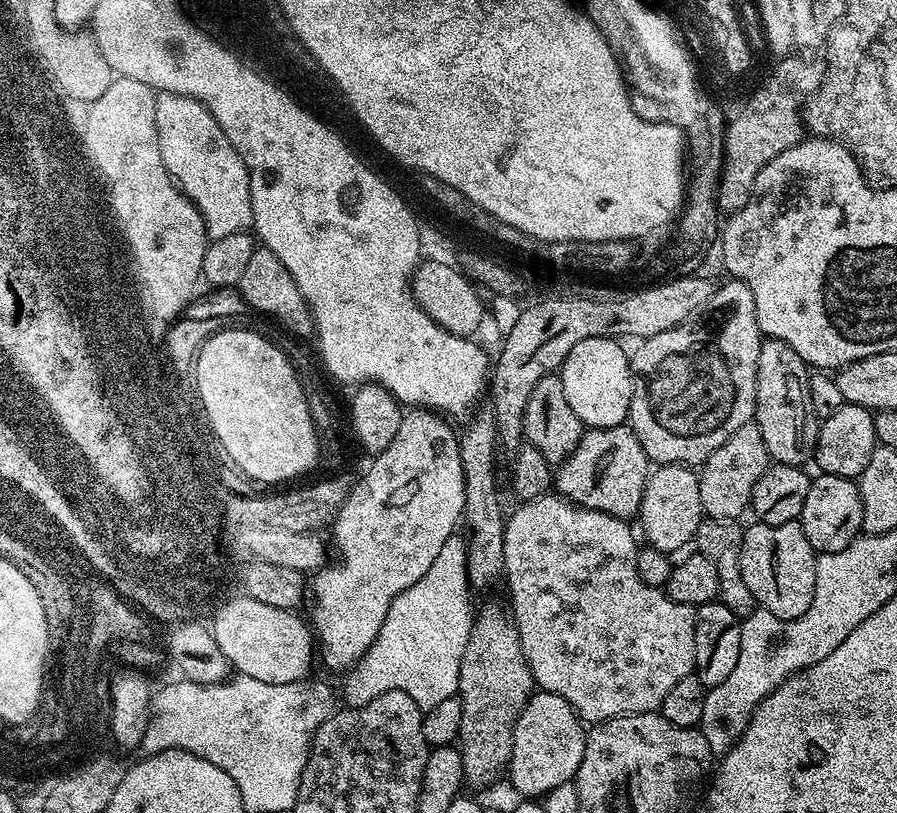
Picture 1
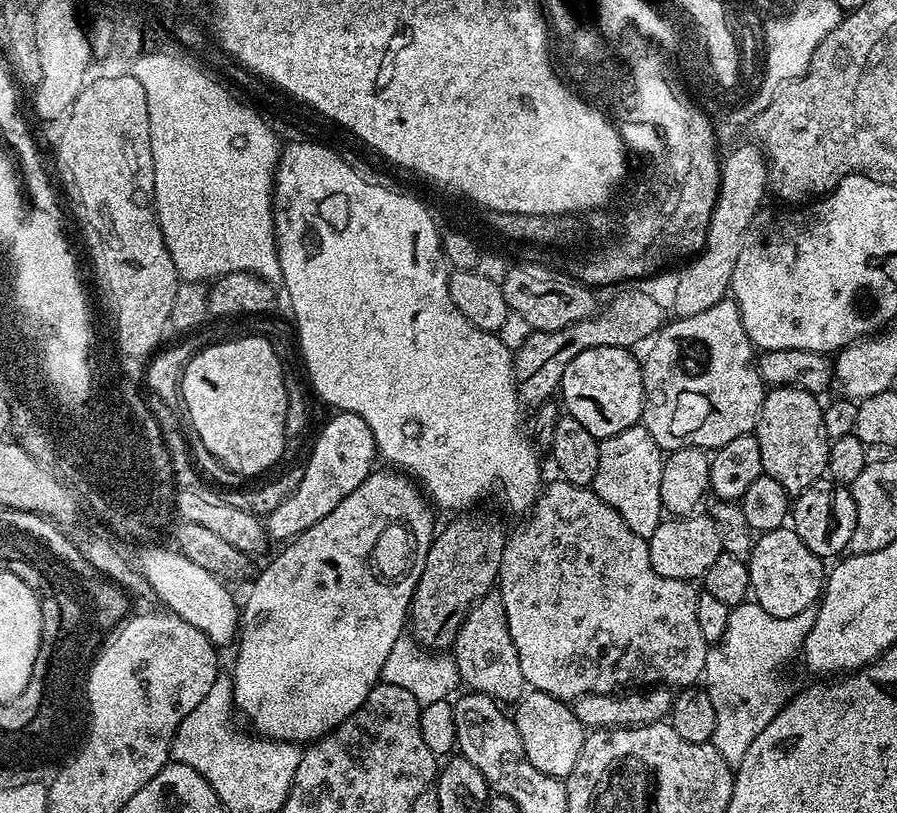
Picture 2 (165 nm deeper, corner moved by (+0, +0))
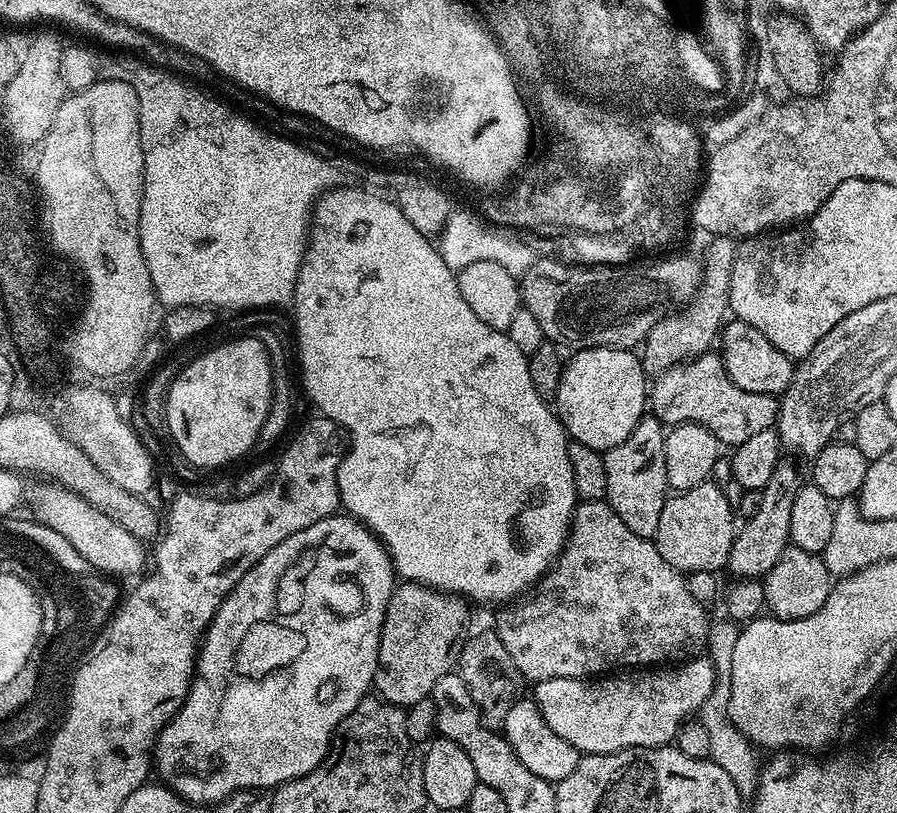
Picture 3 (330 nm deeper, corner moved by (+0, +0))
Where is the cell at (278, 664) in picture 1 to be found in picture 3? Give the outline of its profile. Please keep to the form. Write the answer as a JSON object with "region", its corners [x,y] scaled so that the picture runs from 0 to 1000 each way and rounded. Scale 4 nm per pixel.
{"region":[[[54,598],[45,605],[45,611],[40,615],[39,638],[46,645],[55,648],[56,652],[64,653],[100,691],[101,696],[108,699],[113,706],[124,706],[126,710],[143,708],[146,704],[159,705],[161,699],[161,674],[162,670],[153,659],[145,657],[132,642],[118,637],[103,620],[98,620],[87,608],[82,608],[76,600],[66,598]]]}

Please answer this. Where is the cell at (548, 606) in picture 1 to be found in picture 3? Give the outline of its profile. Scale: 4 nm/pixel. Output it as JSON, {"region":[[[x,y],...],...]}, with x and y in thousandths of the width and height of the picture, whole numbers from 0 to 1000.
{"region":[[[673,615],[643,619],[633,662],[620,692],[602,710],[592,732],[554,753],[557,754],[551,776],[589,839],[618,834],[650,836],[710,819],[749,819],[786,801],[792,771],[786,744],[774,740],[764,705],[747,696],[724,661],[707,657]]]}

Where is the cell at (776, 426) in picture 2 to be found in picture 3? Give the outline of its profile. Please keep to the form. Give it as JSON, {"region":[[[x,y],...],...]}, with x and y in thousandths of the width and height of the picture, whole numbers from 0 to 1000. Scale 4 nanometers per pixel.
{"region":[[[871,568],[858,583],[858,593],[846,604],[845,627],[833,636],[824,646],[817,662],[810,702],[816,702],[821,711],[851,711],[857,701],[870,690],[872,681],[881,673],[881,631],[885,622],[885,613],[890,613],[890,603],[894,598],[892,581],[885,572]]]}

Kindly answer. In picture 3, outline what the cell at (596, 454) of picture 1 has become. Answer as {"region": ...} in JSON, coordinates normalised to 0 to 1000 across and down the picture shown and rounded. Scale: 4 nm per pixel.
{"region":[[[720,509],[711,524],[702,529],[702,539],[698,539],[698,544],[672,557],[678,599],[676,617],[687,629],[689,637],[693,637],[693,642],[698,642],[698,647],[712,659],[729,659],[734,652],[735,632],[747,605],[742,588],[741,535],[741,523],[731,512]]]}

